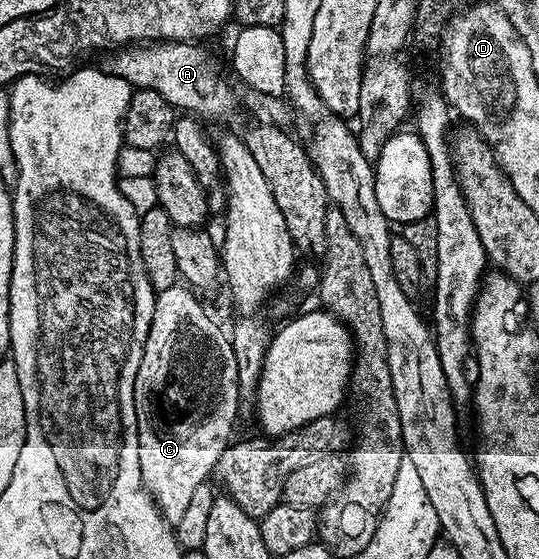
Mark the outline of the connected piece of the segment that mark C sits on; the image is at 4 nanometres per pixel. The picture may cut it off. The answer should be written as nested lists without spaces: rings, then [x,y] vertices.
[[[182,283],[168,287],[168,291],[157,291],[134,388],[142,486],[172,527],[180,523],[196,487],[211,480],[220,455],[231,444],[240,404],[236,355],[227,330],[222,330],[197,300],[201,301]]]

